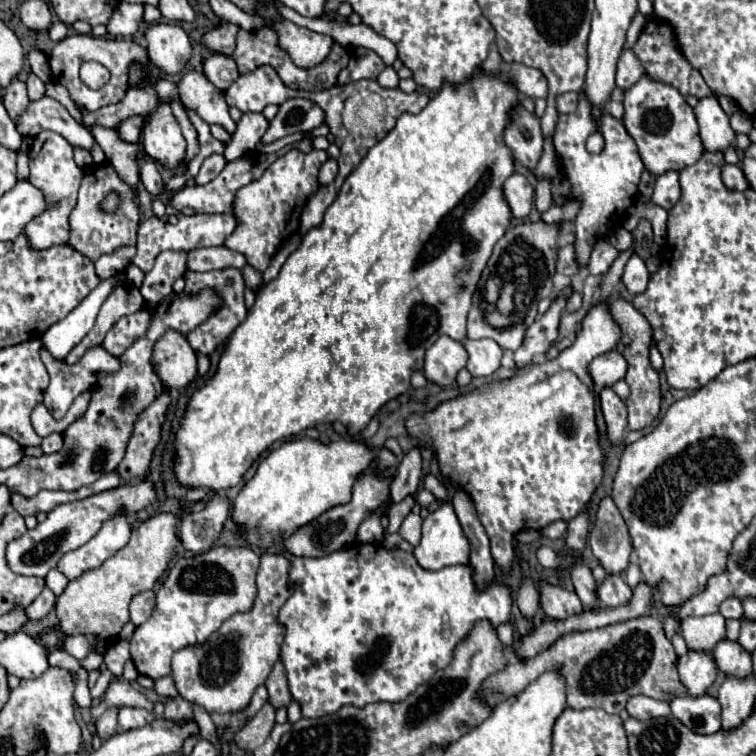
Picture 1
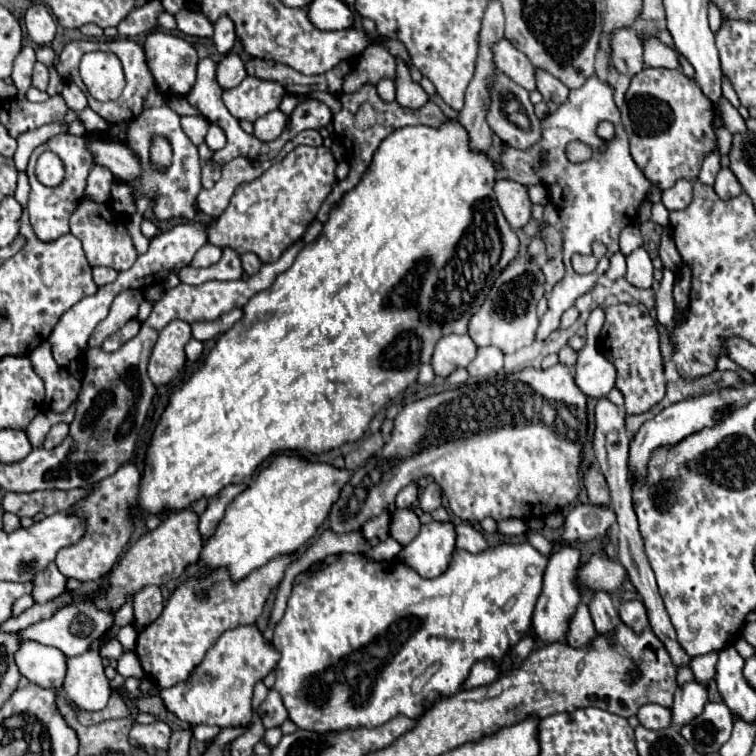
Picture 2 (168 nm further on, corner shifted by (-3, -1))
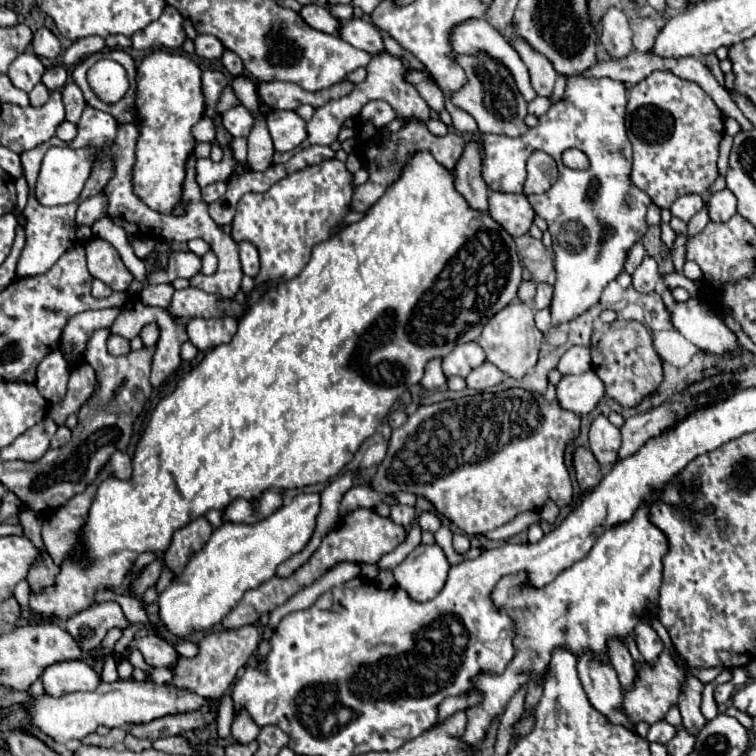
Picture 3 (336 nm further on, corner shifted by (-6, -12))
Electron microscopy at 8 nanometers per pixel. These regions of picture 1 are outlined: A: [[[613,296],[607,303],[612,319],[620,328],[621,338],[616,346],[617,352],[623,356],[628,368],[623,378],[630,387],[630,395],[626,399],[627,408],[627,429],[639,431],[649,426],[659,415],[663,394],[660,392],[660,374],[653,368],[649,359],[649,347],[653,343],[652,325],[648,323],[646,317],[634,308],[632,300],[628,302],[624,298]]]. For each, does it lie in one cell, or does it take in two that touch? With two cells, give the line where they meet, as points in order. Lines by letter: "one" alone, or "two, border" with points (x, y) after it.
A: one

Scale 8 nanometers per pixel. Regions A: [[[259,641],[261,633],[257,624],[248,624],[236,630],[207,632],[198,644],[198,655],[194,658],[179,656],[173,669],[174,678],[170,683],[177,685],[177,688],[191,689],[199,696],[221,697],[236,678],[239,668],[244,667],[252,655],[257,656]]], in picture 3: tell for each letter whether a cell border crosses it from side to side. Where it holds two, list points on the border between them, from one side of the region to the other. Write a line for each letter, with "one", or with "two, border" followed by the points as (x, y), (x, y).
A: one

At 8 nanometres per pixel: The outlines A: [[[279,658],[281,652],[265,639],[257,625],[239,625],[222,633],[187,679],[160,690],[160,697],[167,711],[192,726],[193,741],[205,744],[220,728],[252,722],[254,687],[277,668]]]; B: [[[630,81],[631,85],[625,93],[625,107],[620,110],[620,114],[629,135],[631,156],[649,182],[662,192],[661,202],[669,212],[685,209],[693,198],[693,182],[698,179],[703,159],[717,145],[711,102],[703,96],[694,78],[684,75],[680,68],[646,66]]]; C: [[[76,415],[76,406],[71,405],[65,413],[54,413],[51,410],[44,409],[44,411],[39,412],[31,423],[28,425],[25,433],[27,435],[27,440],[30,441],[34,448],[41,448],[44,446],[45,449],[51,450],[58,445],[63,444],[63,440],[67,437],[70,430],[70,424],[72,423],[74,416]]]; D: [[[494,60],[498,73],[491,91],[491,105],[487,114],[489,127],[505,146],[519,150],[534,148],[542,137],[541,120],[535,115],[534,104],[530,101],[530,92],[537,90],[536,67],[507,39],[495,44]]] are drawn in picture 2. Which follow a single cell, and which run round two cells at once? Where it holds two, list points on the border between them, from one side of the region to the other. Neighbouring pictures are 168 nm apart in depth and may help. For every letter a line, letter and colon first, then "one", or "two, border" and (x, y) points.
A: two, border (192, 726), (204, 723), (216, 725), (219, 728)
B: two, border (692, 182), (684, 178), (678, 178), (662, 192)
C: two, border (69, 424), (67, 422), (57, 422), (44, 436), (44, 445)
D: two, border (498, 72), (503, 72), (516, 84), (520, 84), (529, 92)

